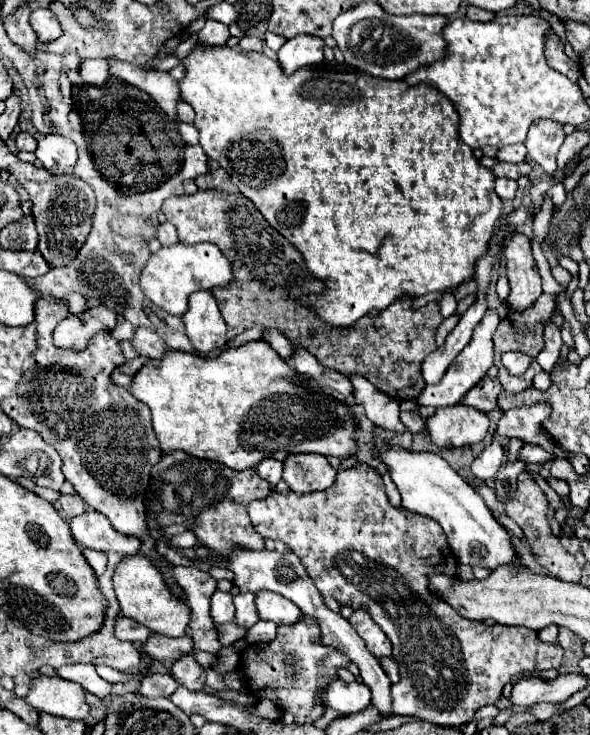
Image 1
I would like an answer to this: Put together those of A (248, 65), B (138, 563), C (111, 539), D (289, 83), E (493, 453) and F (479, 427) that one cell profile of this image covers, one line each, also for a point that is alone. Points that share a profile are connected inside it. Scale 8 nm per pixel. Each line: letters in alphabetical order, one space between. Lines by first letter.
A D
B
C
E
F

